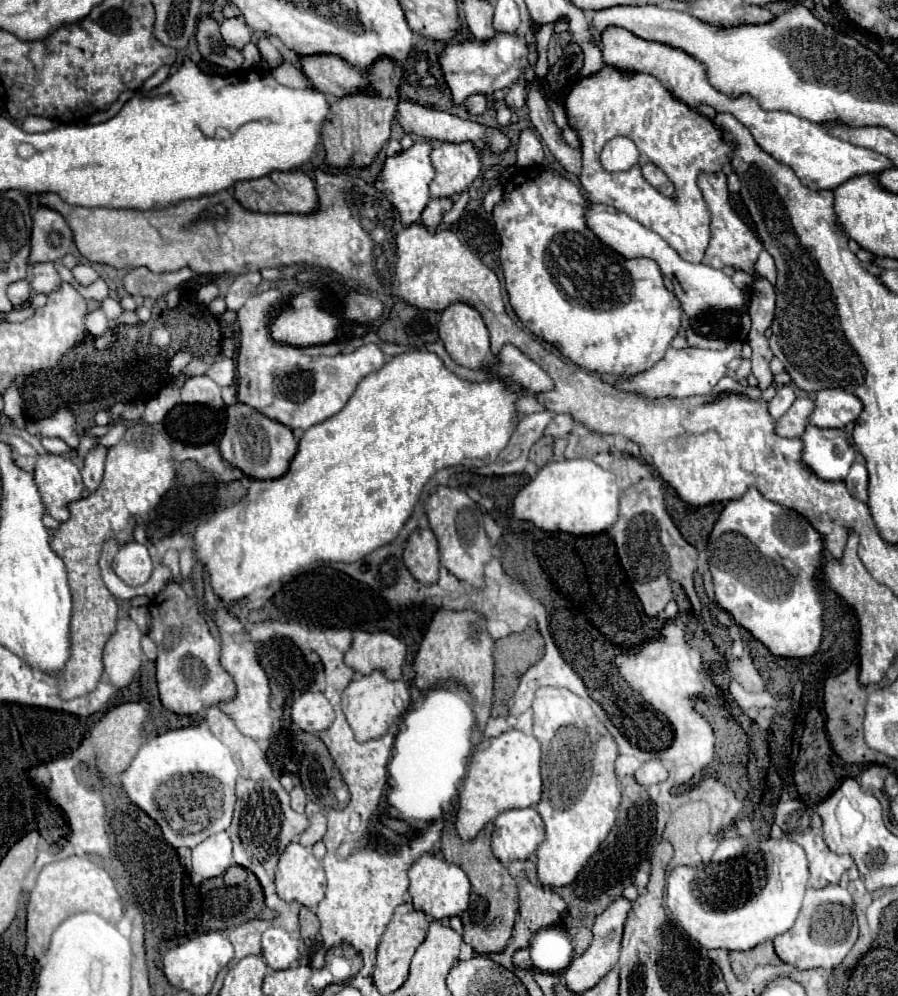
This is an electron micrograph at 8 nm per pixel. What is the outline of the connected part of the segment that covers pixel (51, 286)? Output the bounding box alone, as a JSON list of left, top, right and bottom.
[30,263,60,293]

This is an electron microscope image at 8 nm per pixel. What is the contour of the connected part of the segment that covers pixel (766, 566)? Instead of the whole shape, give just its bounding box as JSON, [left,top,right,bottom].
[706,487,824,657]

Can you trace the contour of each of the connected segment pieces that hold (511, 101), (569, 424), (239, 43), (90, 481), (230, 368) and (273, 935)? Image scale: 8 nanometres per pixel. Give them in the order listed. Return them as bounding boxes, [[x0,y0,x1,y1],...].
[[504,81,524,109],[544,415,574,439],[220,15,250,49],[80,445,108,491],[206,359,236,387],[260,927,300,971]]

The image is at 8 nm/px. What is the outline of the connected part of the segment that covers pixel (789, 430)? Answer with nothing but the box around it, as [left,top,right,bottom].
[776,399,812,437]

